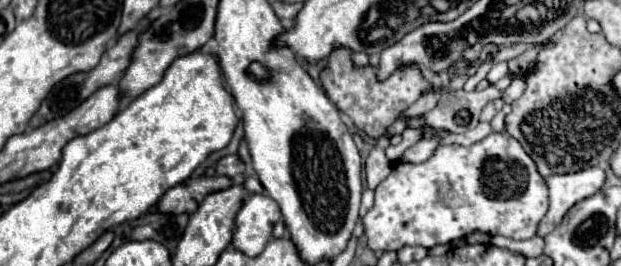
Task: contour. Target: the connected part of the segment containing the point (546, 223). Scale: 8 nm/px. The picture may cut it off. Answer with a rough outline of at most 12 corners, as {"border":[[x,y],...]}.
{"border":[[600,167],[546,179],[550,209],[538,225],[546,237],[574,203],[594,195]]}

